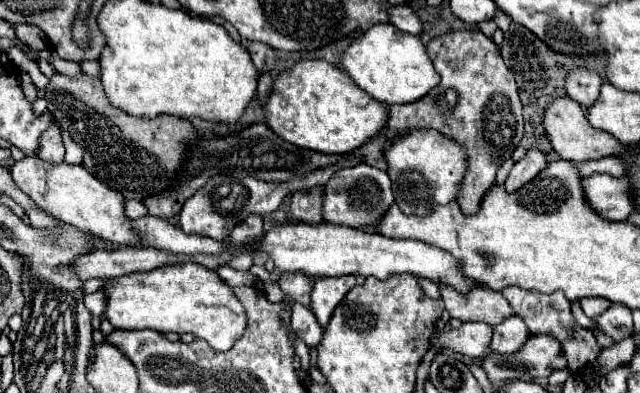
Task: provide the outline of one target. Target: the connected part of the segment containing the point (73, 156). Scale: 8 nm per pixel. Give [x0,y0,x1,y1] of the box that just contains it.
[61,127,83,164]

